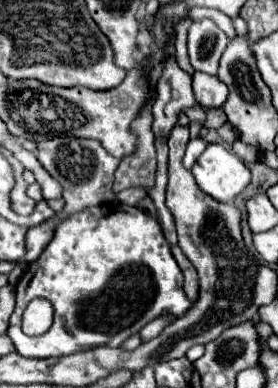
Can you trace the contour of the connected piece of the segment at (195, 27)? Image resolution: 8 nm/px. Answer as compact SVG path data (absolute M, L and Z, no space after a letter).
M204 18L194 22L188 32L188 56L192 68L206 74L216 74L226 44L228 38L214 24L214 20Z

